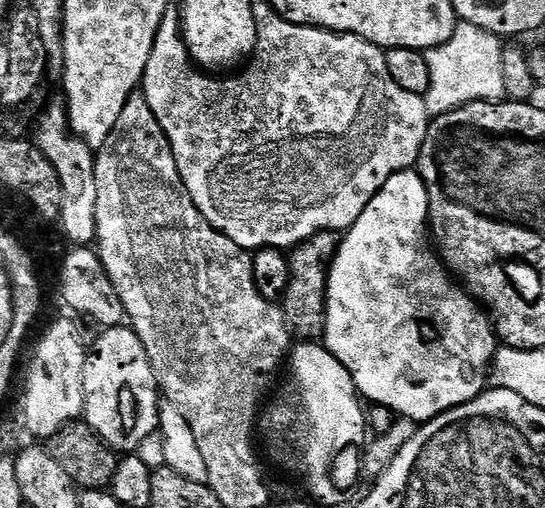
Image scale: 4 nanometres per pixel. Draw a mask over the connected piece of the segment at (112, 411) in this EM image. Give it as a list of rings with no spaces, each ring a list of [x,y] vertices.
[[[121,324],[101,329],[96,343],[90,346],[84,360],[84,412],[83,421],[117,452],[136,452],[147,438],[157,433],[160,424],[162,394],[158,389],[156,373],[146,356],[142,340],[133,332],[131,325]]]

